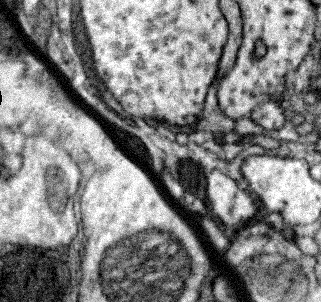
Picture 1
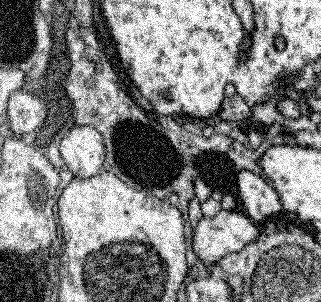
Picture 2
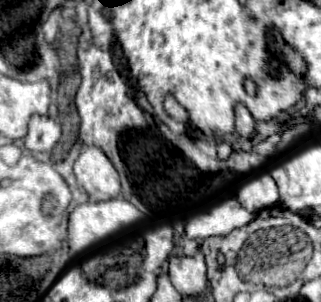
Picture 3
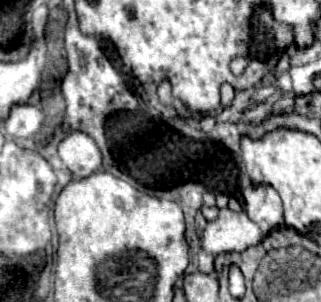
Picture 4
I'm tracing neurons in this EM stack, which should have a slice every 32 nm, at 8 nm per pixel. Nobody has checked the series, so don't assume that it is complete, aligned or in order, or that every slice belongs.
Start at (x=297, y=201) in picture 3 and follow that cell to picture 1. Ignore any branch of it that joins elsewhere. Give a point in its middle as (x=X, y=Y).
(x=283, y=182)

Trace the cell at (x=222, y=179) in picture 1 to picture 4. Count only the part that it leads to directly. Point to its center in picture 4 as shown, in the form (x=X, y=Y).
(x=263, y=204)

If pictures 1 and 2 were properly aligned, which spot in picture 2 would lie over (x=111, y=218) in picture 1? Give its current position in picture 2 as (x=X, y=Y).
(x=89, y=223)

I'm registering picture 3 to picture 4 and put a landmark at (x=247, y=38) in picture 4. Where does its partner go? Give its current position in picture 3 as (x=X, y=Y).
(x=259, y=56)

